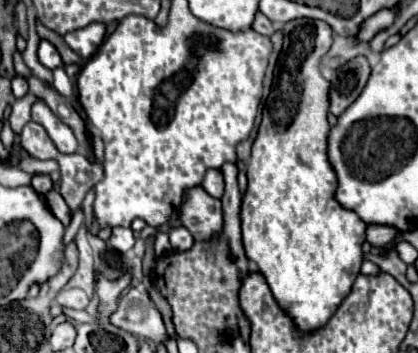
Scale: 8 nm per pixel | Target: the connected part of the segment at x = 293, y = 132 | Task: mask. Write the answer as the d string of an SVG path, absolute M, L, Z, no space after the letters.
M297 18L283 26L283 50L275 64L273 86L263 106L259 134L253 142L251 160L247 164L249 188L241 204L245 252L251 260L255 260L257 268L267 278L279 306L291 314L293 322L303 332L311 332L327 324L331 314L335 314L341 300L351 290L363 262L361 246L367 230L367 224L353 210L347 210L337 202L337 174L327 158L327 138L331 130L327 122L331 84L321 76L321 60L329 52L331 44L333 28L323 20Z

